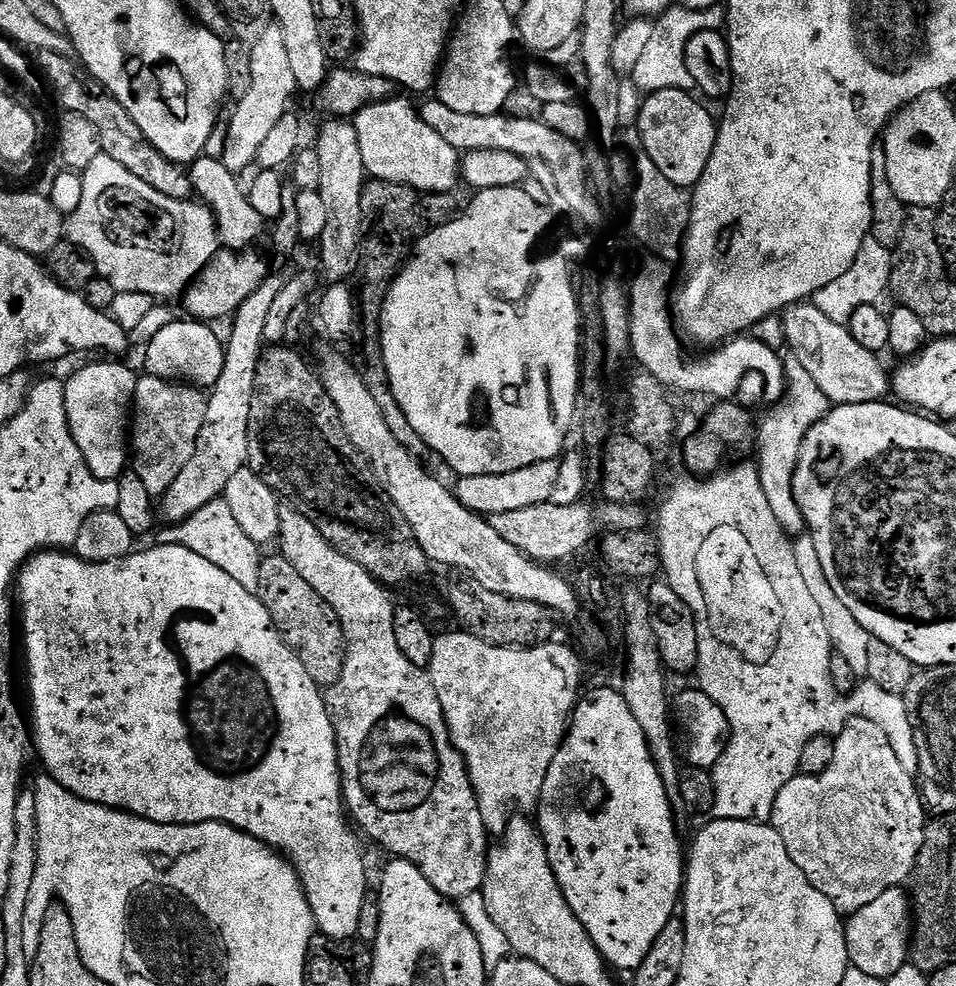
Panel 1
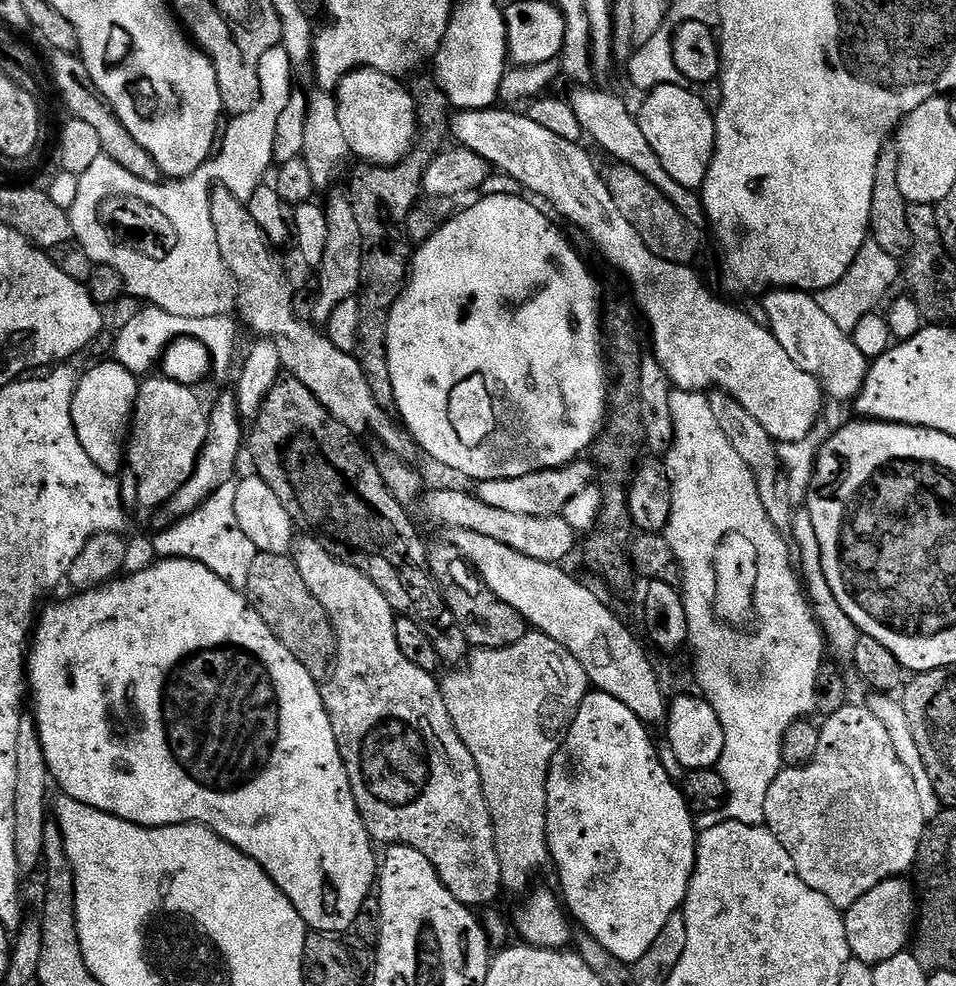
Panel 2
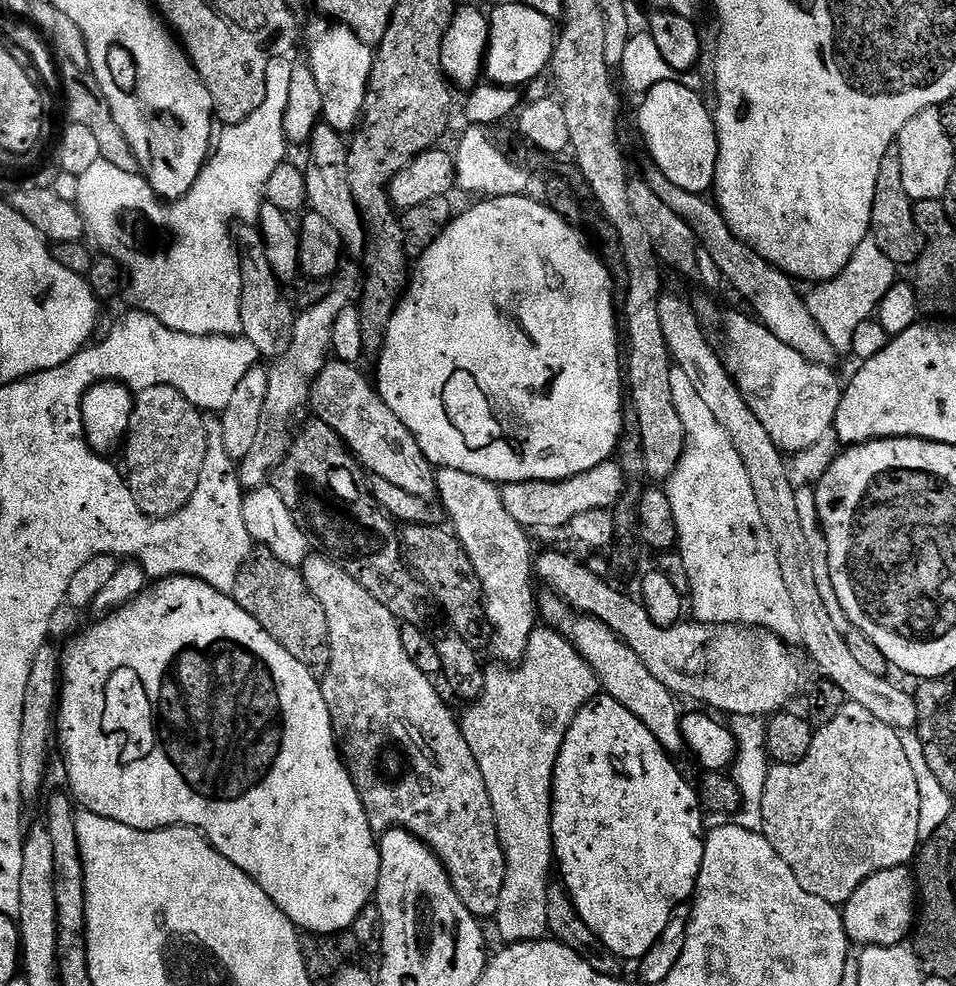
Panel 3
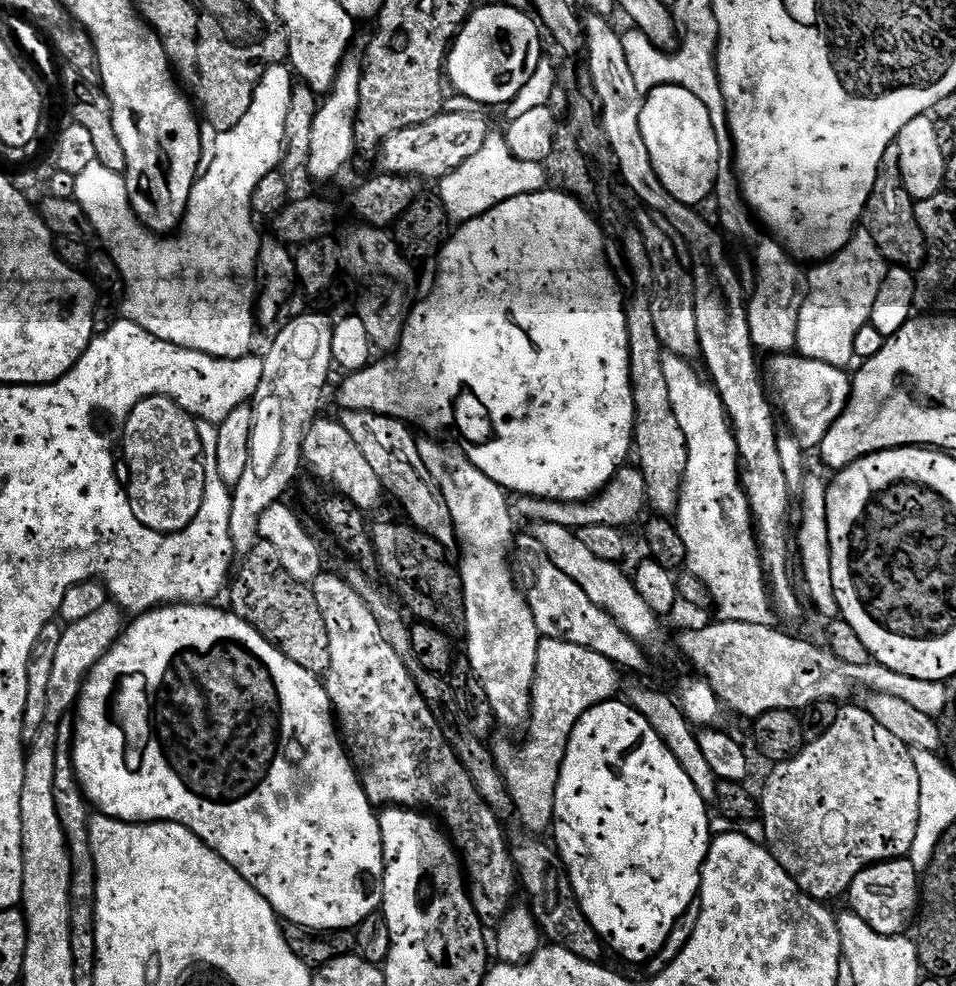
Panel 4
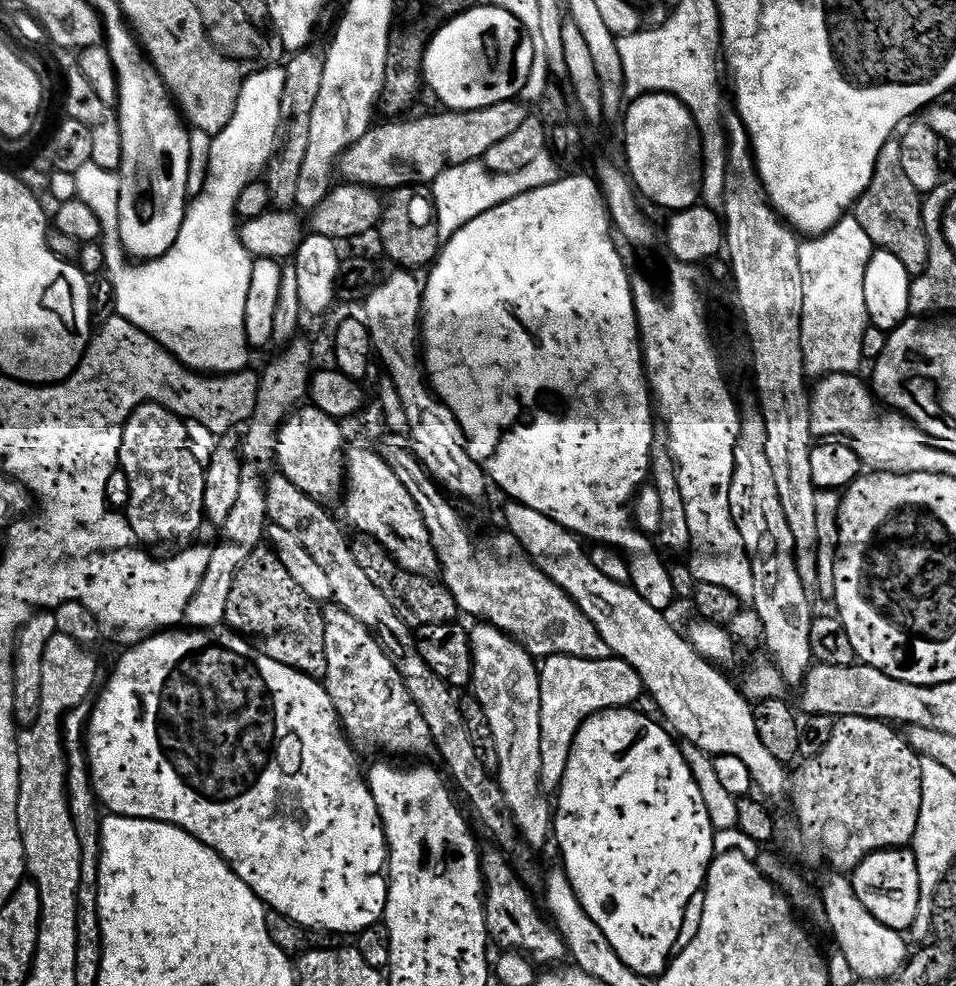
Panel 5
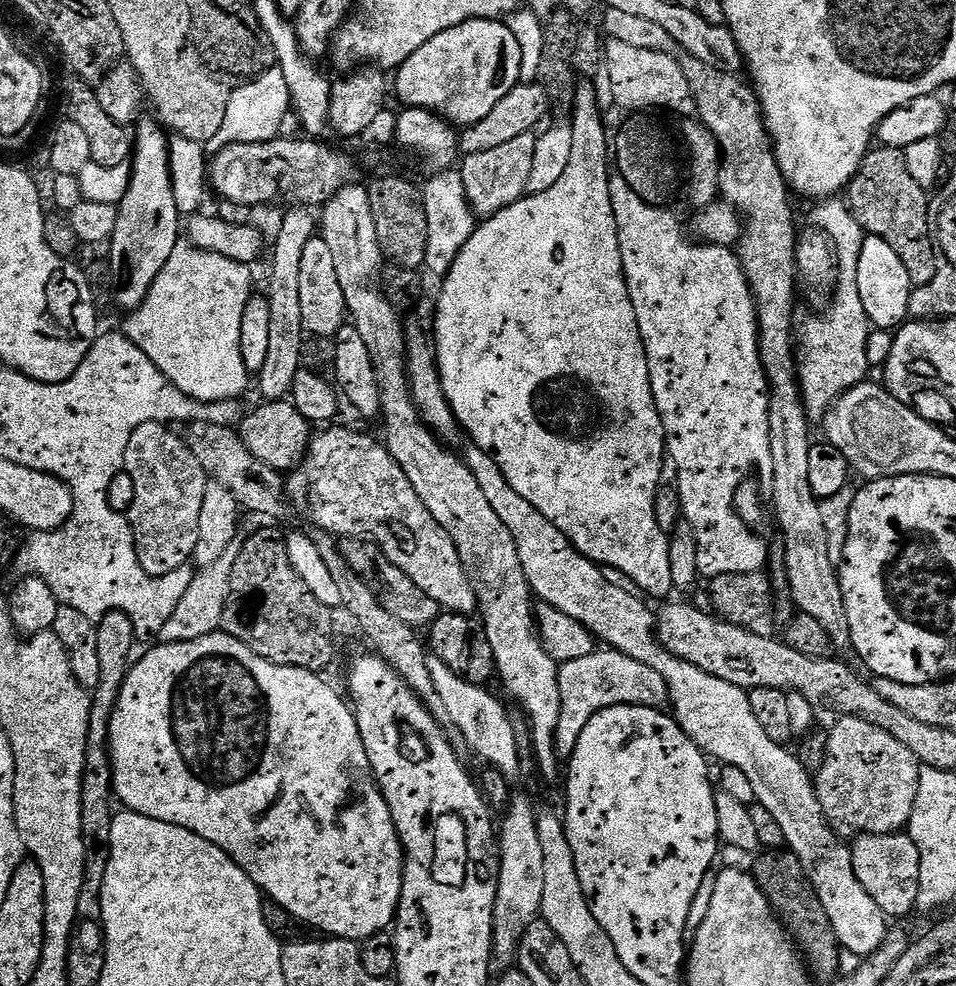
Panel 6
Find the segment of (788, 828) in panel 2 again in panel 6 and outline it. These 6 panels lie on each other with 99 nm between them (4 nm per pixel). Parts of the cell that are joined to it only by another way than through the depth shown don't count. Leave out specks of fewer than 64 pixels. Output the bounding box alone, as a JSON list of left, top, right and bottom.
[814,716,922,838]

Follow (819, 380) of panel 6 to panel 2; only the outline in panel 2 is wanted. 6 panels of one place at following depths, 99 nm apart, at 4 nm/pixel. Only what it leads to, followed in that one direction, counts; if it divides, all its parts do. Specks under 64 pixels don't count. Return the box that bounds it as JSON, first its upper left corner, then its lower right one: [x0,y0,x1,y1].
[818,238,901,334]

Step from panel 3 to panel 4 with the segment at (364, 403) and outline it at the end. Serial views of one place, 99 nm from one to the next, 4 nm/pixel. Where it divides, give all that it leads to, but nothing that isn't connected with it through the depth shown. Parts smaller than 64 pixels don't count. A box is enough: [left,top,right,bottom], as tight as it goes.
[338,410,454,546]

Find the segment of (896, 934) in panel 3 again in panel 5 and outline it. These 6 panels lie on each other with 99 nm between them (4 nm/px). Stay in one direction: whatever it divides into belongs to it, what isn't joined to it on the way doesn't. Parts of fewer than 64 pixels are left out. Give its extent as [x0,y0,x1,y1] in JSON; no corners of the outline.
[851,848,920,934]

